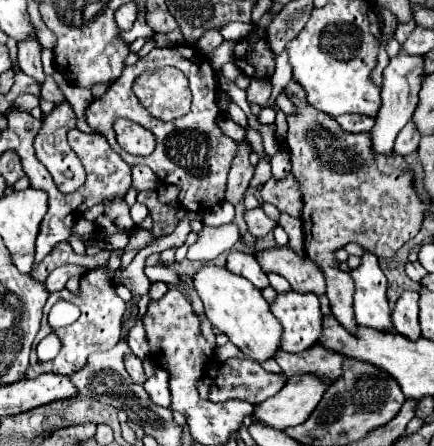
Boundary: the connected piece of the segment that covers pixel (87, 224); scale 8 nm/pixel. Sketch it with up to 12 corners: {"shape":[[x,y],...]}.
{"shape":[[83,217],[76,220],[72,234],[81,236],[95,230],[95,223]]}

